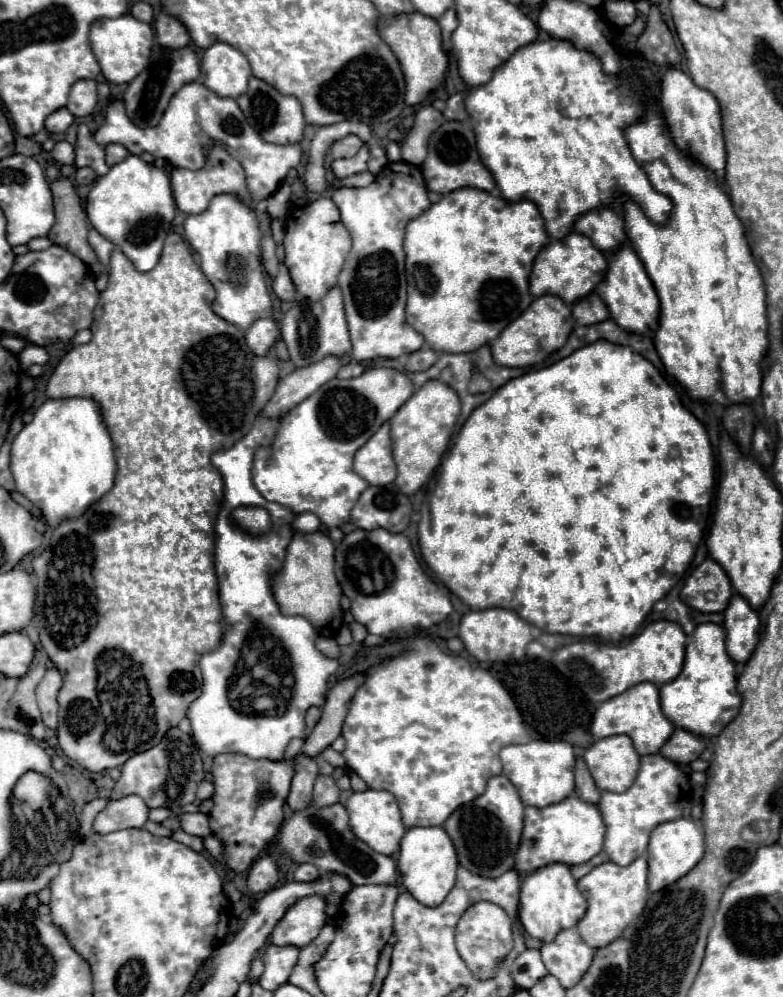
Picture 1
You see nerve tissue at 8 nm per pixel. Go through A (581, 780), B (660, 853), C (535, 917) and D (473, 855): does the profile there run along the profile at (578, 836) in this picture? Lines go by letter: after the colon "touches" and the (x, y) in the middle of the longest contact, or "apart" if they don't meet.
A: touches (584, 799)
B: apart
C: touches (547, 863)
D: touches (520, 837)

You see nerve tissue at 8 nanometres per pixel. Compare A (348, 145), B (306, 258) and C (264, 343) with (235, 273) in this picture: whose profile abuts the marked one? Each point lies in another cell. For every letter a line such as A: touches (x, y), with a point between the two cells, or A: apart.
A: apart
B: apart
C: touches (258, 318)

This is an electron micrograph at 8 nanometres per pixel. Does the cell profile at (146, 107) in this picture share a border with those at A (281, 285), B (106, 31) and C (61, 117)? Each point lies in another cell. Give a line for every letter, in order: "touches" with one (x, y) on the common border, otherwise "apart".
A: apart
B: touches (147, 64)
C: apart

